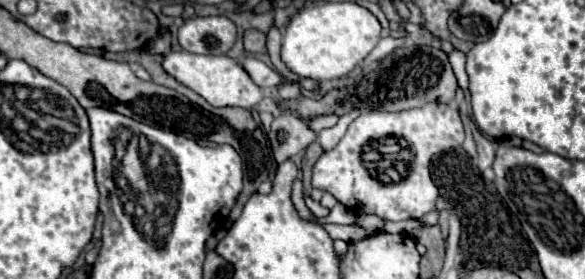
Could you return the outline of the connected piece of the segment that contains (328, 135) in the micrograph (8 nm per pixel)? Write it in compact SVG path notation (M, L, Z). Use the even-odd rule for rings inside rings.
M354 107L352 111L344 113L344 115L338 115L338 123L336 123L332 129L324 129L324 131L320 131L320 133L318 133L318 143L322 145L322 149L324 149L324 151L330 151L332 147L336 147L338 141L342 139L342 135L346 133L350 121L354 121L360 113L361 111L359 107Z

